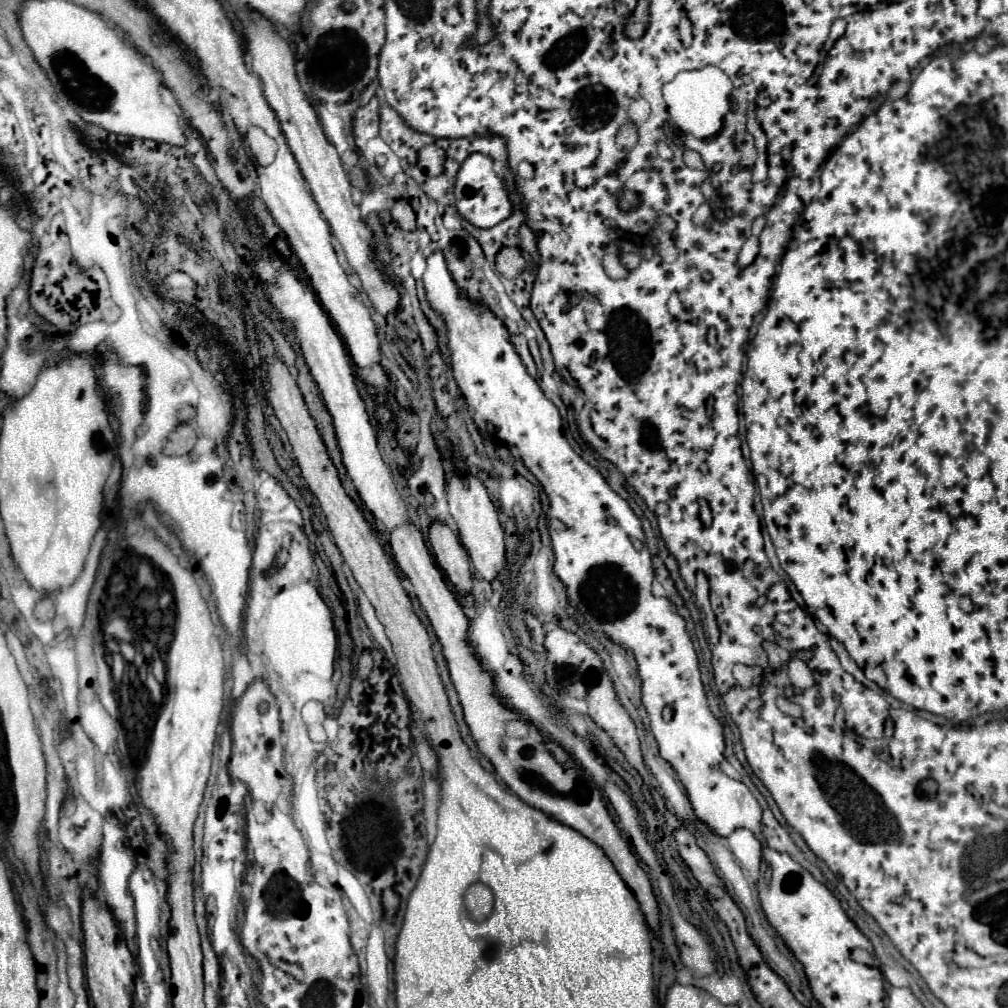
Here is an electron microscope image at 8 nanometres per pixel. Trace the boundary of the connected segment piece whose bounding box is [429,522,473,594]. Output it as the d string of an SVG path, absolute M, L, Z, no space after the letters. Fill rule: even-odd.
M433 522L431 530L429 530L429 540L435 550L437 564L447 572L447 576L455 584L455 588L461 594L471 592L471 588L473 588L471 562L467 558L467 550L463 550L455 532L443 522Z

